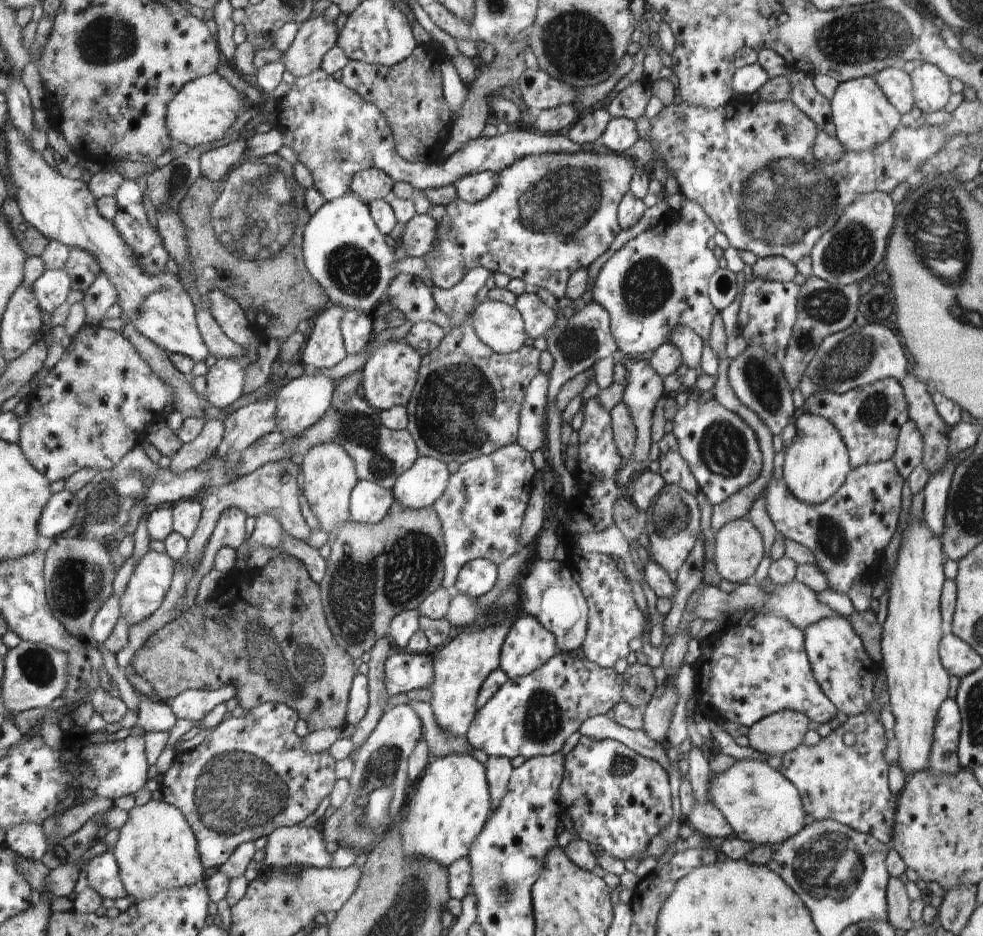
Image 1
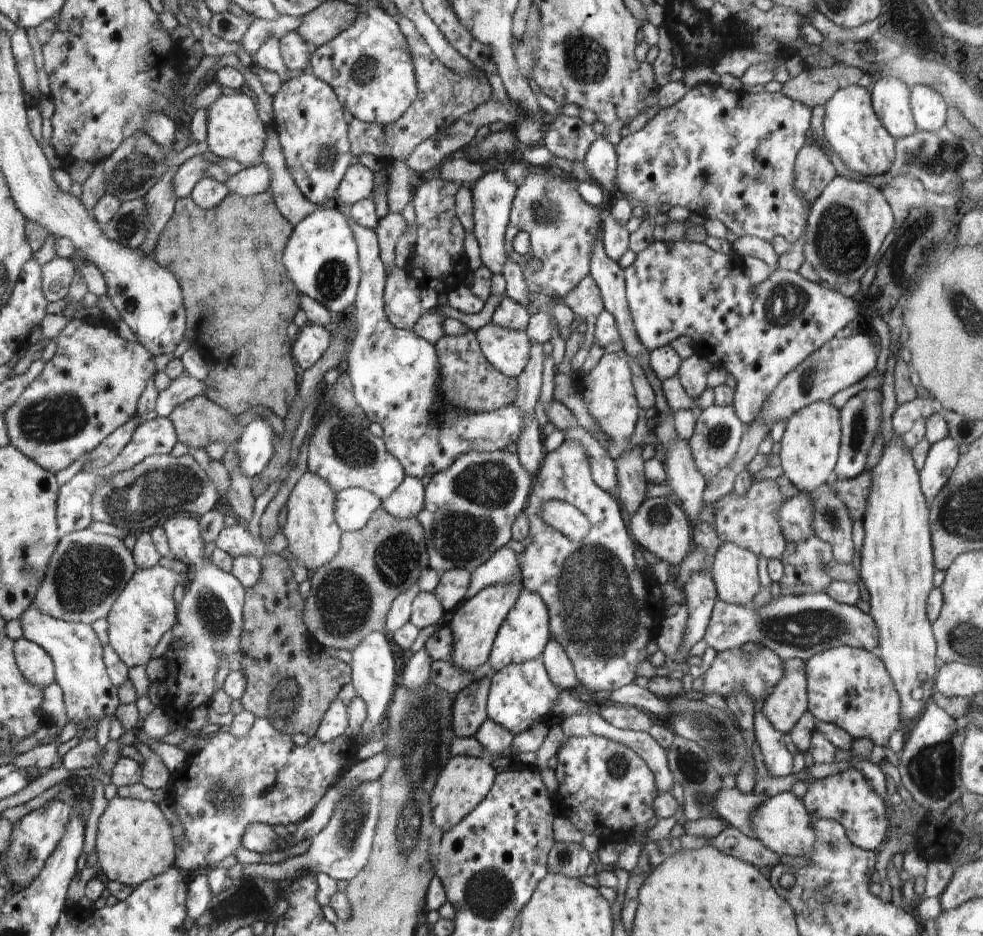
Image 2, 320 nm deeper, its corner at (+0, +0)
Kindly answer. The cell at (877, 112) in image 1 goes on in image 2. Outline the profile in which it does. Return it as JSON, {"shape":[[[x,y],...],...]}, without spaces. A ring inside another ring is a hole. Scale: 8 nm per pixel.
{"shape":[[[850,85],[837,90],[825,104],[824,140],[852,172],[877,177],[889,172],[895,157],[895,138],[882,126],[871,103],[871,92],[862,86]]]}

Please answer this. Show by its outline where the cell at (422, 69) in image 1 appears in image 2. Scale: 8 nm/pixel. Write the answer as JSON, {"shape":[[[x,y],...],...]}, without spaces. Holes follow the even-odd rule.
{"shape":[[[398,14],[396,21],[401,25],[401,31],[408,39],[409,50],[413,54],[420,95],[409,106],[406,114],[398,121],[393,122],[392,125],[365,123],[356,117],[353,117],[349,124],[349,143],[352,146],[353,156],[358,157],[366,152],[376,156],[383,163],[386,161],[388,163],[392,161],[405,162],[406,157],[421,142],[446,130],[464,113],[474,110],[478,105],[488,102],[488,99],[491,98],[491,85],[486,74],[480,72],[478,77],[470,75],[466,77],[444,66],[420,36],[410,19]]]}

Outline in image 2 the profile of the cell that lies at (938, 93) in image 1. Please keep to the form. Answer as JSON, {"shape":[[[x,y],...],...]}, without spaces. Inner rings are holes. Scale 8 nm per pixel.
{"shape":[[[913,86],[910,104],[916,130],[936,132],[946,124],[946,101],[939,92],[929,86]]]}

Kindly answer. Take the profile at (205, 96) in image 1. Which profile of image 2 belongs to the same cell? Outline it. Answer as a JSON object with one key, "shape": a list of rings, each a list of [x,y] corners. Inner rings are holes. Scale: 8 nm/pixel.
{"shape":[[[244,92],[232,96],[222,95],[206,110],[209,118],[205,140],[208,151],[222,159],[234,159],[243,169],[255,167],[260,162],[260,154],[264,150],[264,138],[267,138],[269,128],[262,126],[254,102],[248,96],[244,96]]]}

